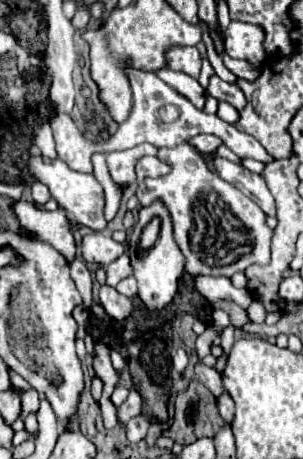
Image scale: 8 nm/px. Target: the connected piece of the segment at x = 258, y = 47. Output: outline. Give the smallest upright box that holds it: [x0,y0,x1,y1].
[225,20,266,68]

